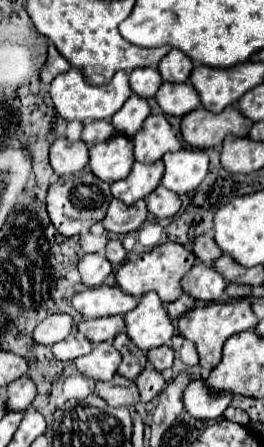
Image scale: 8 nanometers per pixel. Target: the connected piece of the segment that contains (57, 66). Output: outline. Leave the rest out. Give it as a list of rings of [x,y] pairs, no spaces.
[[[51,44],[51,46],[49,46],[49,58],[47,58],[45,66],[41,68],[41,82],[47,86],[47,84],[53,82],[53,78],[55,78],[57,74],[67,72],[69,68],[71,68],[71,64],[69,64],[69,62],[57,52],[57,48]]]

